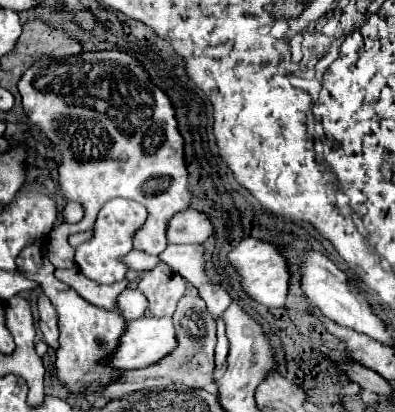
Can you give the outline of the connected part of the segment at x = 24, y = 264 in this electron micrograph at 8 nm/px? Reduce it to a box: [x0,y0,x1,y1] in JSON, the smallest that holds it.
[16,241,126,393]

